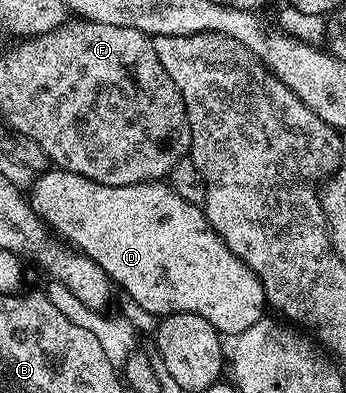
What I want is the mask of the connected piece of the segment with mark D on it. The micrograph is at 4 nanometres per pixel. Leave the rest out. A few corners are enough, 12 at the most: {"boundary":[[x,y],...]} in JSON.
{"boundary":[[52,167],[30,200],[160,319],[235,335],[264,288],[163,180]]}

